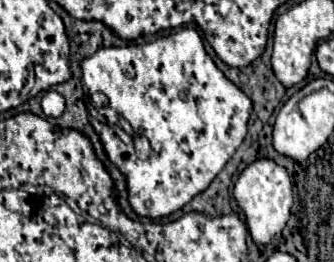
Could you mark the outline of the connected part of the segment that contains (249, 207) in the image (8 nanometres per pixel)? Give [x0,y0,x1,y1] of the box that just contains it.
[233,160,293,244]

